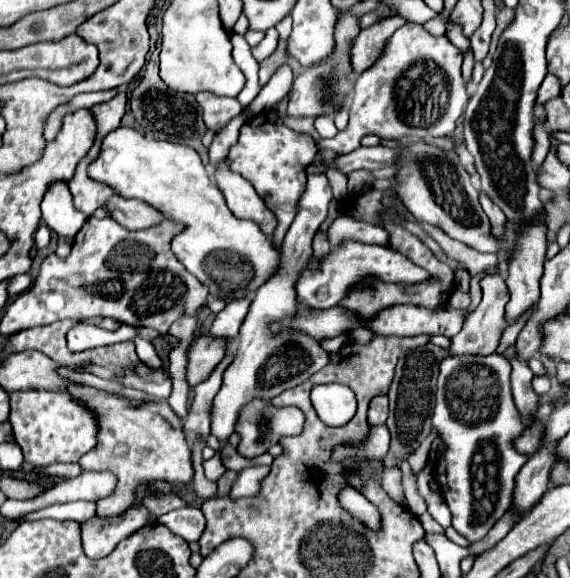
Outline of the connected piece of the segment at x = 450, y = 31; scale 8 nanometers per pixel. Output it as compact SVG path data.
M450 16L446 18L446 36L448 36L448 40L450 40L454 46L458 46L462 52L466 52L466 50L470 48L470 40L462 34L462 26L456 24Z

